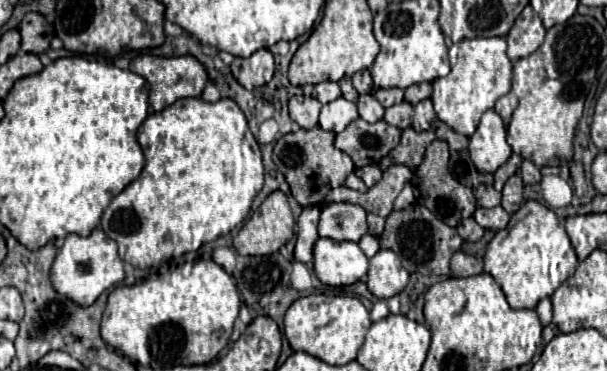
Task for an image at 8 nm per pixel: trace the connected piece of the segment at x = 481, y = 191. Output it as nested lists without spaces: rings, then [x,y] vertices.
[[[478,186],[474,190],[474,196],[478,206],[484,206],[484,208],[492,208],[500,204],[500,192],[496,192],[492,186]]]

